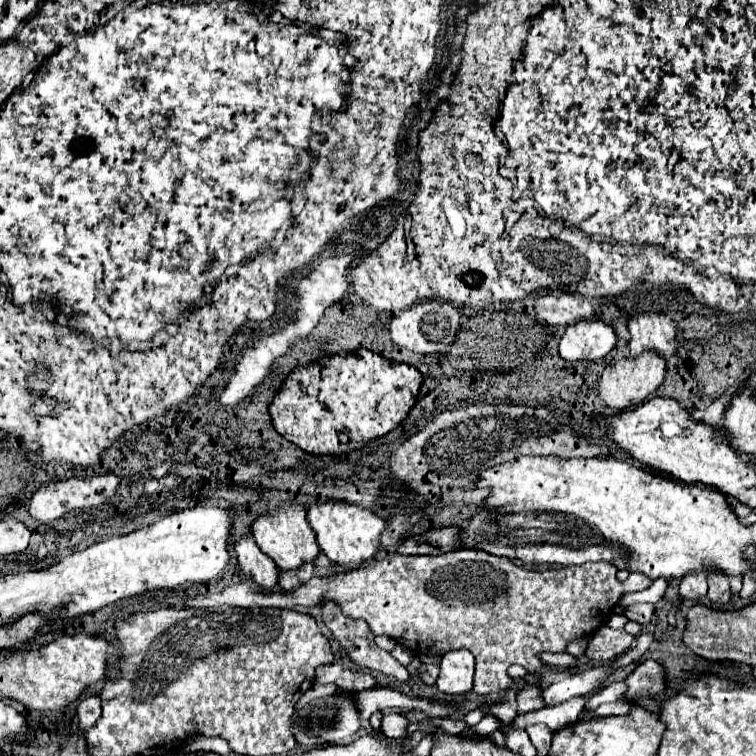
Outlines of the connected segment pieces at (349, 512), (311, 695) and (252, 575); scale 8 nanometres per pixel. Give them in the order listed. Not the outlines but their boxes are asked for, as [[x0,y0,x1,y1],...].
[[306,501,386,567],[294,683,337,711],[234,535,278,591]]

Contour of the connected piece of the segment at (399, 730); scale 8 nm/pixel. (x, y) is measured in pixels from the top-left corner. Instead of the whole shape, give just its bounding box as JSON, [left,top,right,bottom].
[380,713,408,739]

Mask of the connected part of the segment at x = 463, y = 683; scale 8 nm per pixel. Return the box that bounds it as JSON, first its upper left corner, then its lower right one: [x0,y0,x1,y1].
[436,649,474,695]

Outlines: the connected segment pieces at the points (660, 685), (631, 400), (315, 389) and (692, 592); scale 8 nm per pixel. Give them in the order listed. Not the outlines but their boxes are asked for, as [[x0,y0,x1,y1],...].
[[626,659,666,701],[600,351,666,411],[268,349,422,455],[680,573,708,603]]

